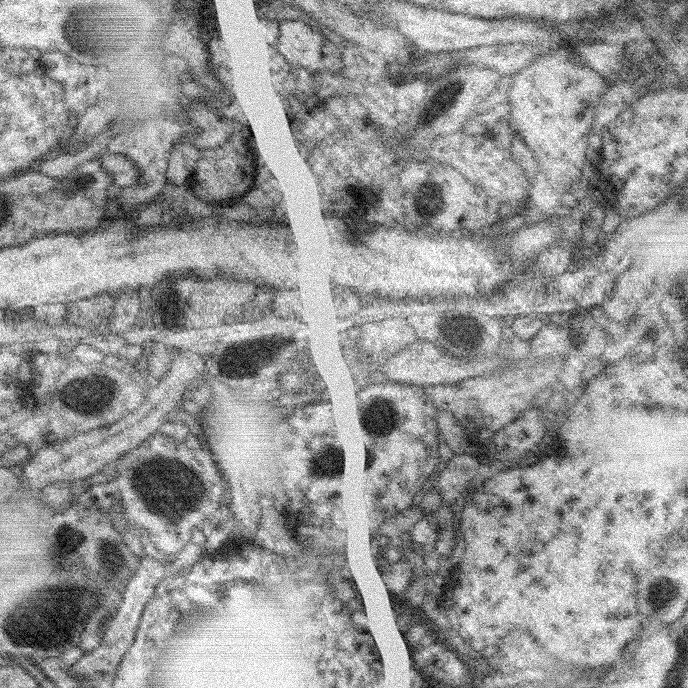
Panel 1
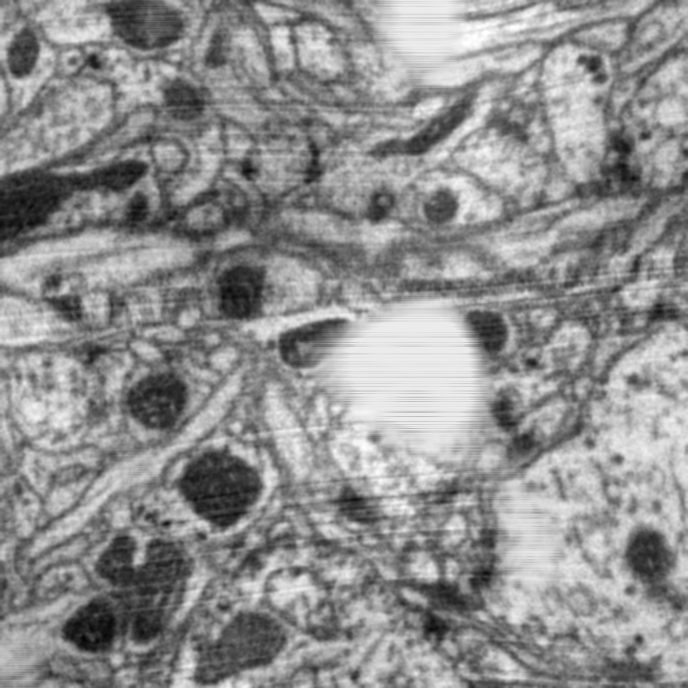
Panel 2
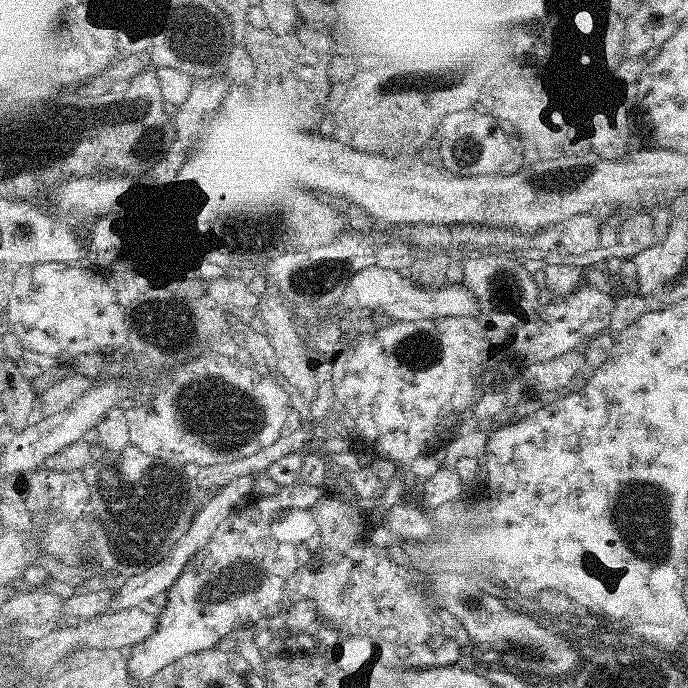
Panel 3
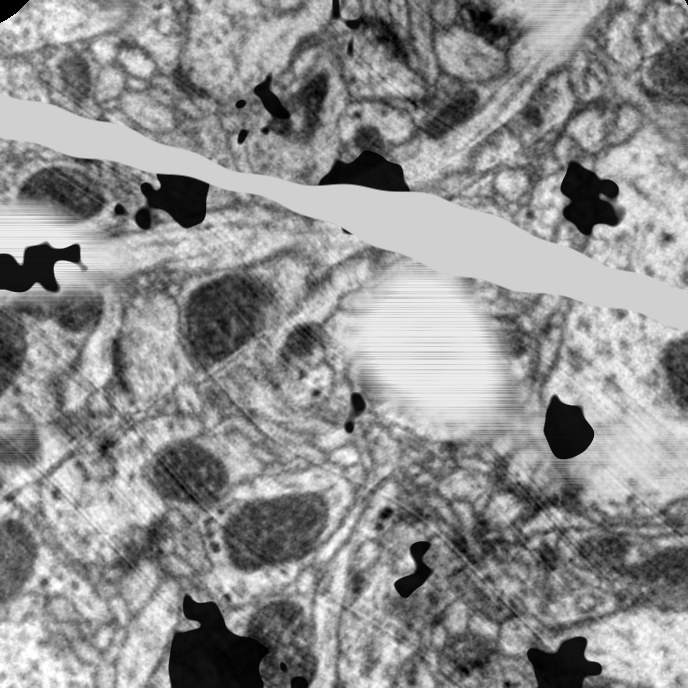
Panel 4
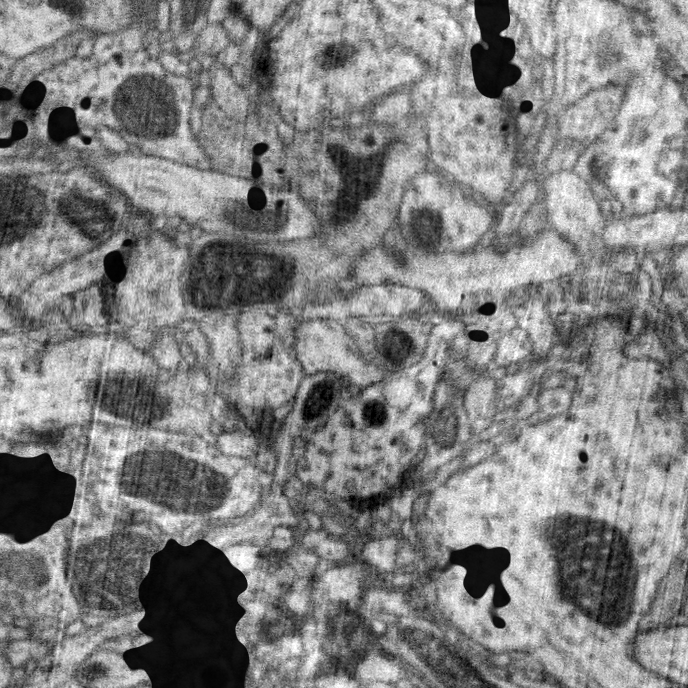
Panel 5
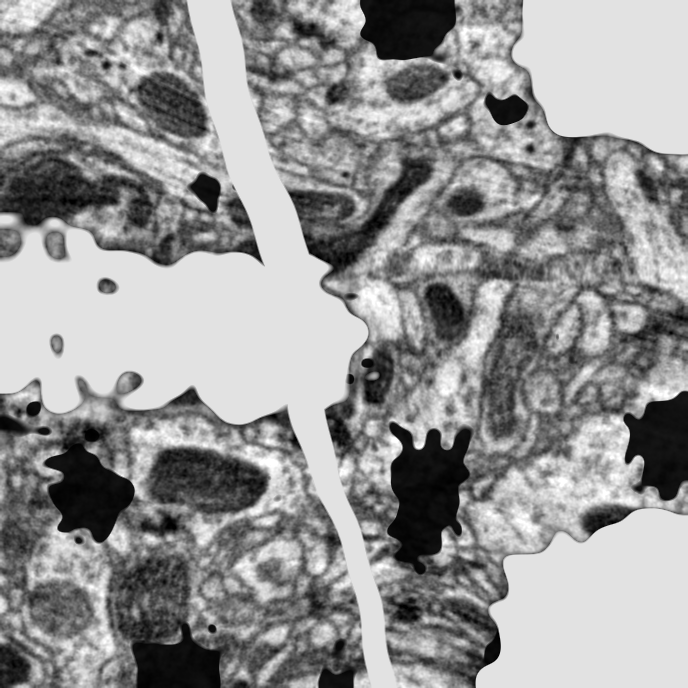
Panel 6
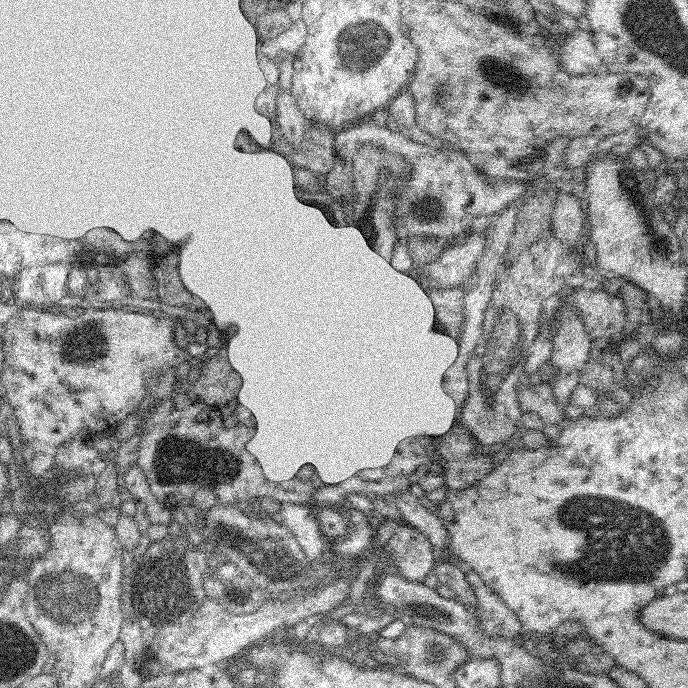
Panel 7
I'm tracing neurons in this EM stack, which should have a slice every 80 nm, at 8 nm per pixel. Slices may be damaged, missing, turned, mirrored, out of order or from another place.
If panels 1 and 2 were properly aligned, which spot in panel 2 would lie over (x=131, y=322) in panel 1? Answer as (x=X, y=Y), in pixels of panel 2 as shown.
(x=192, y=310)

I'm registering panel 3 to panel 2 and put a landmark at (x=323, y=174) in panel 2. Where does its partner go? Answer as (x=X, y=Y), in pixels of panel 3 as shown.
(x=337, y=108)

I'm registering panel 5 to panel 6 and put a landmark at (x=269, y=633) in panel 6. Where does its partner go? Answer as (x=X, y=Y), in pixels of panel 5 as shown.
(x=244, y=629)

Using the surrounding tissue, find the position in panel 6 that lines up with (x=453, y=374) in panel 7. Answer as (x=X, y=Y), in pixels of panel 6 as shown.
(x=466, y=371)

